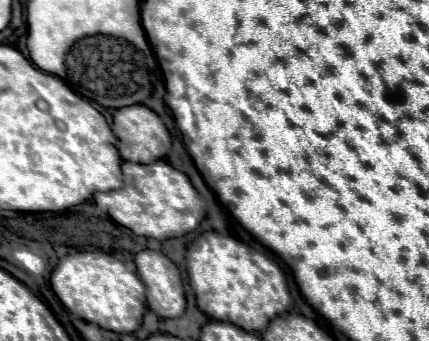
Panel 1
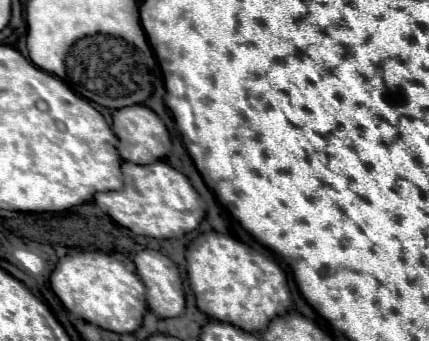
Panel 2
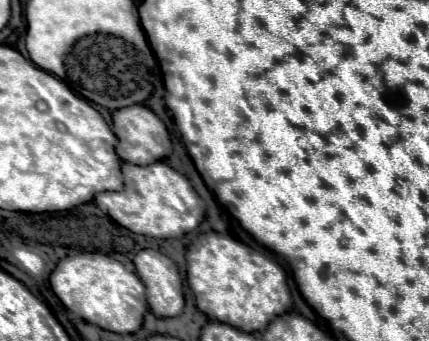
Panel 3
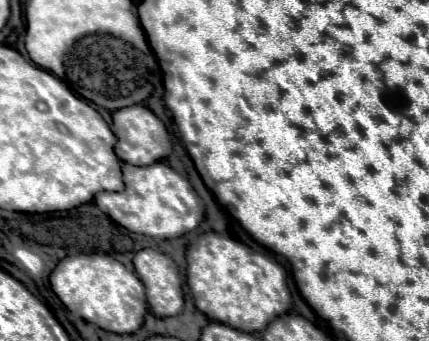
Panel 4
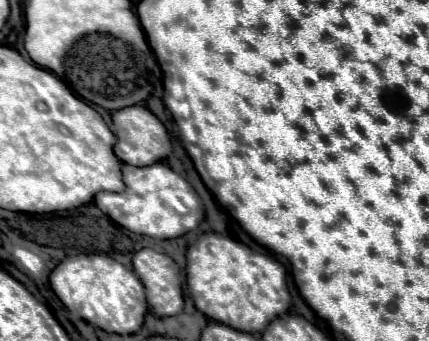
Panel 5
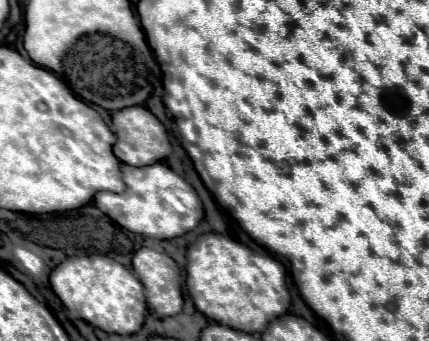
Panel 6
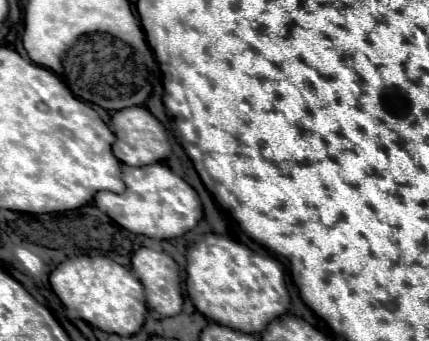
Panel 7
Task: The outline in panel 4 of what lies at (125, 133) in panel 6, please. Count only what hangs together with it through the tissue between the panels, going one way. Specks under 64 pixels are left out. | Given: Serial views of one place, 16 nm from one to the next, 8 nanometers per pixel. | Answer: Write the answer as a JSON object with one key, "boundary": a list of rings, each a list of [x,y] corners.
{"boundary":[[[128,106],[128,108],[116,110],[112,114],[112,122],[114,122],[112,124],[112,132],[118,136],[118,142],[124,144],[124,140],[126,140],[126,144],[124,144],[126,148],[122,146],[120,150],[116,150],[116,154],[118,154],[120,160],[144,166],[144,164],[152,164],[156,160],[168,158],[168,154],[172,150],[168,130],[162,124],[162,120],[152,110],[148,110],[146,106]]]}

